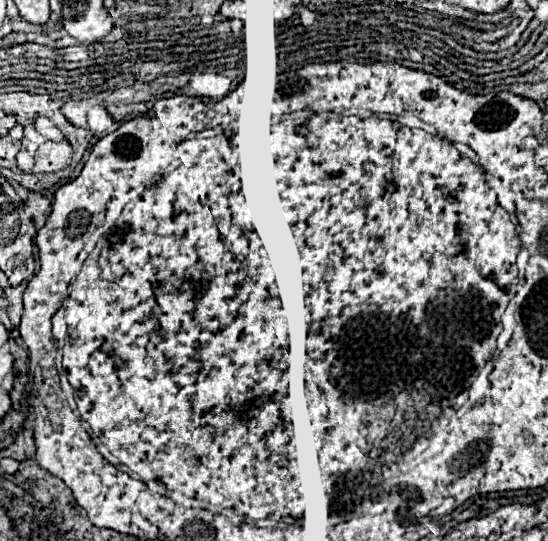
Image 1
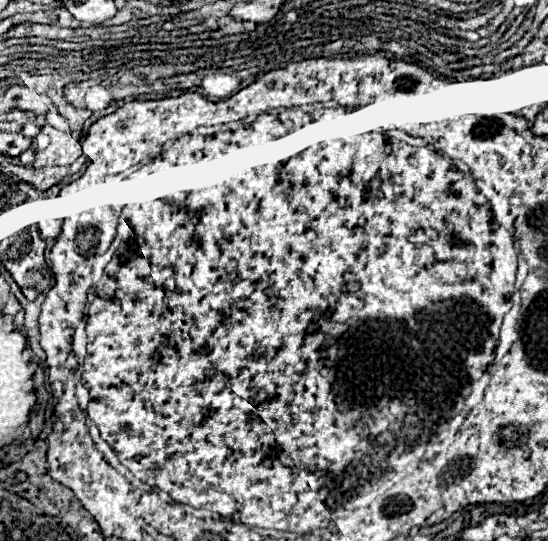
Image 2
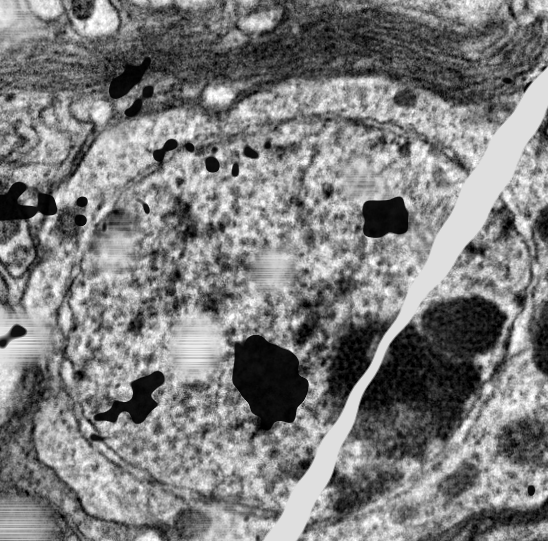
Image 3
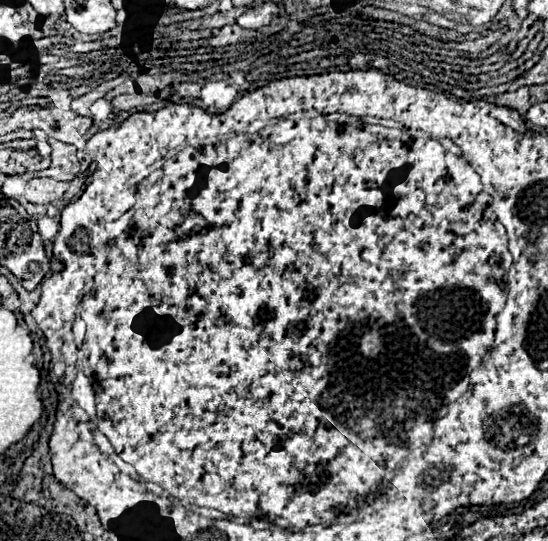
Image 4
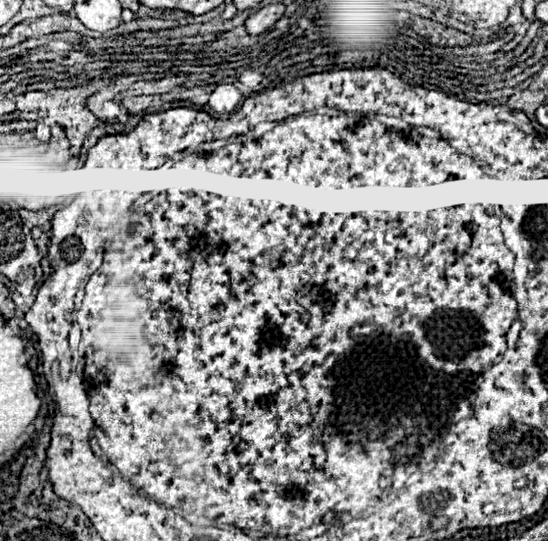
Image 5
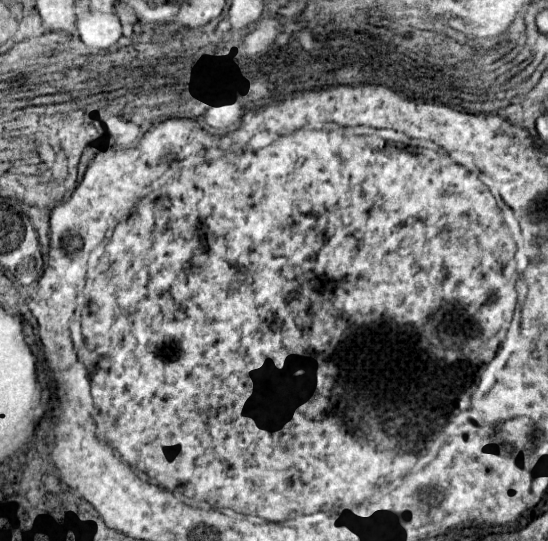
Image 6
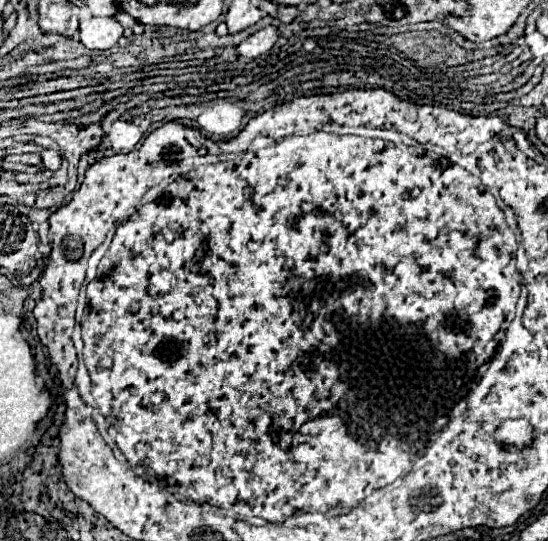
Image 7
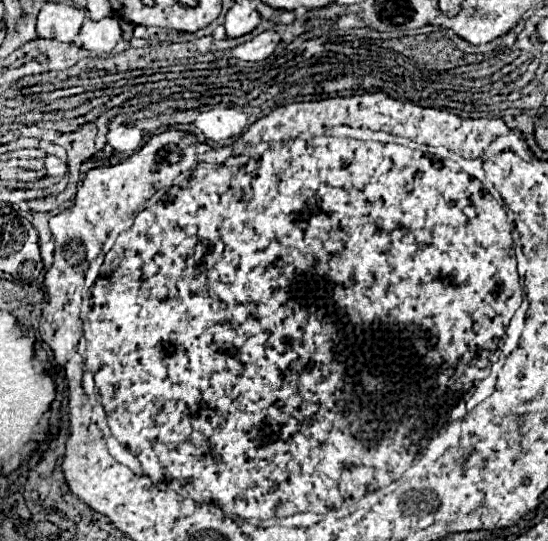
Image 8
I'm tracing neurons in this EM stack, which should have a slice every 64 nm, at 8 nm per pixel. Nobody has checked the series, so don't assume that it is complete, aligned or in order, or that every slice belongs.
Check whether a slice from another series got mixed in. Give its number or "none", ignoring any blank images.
none

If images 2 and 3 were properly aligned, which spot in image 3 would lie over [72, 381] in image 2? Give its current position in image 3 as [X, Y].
[56, 356]

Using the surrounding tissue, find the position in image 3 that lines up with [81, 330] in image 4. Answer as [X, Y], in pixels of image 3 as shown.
[69, 318]

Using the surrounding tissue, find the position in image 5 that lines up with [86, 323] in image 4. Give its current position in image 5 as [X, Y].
[78, 328]

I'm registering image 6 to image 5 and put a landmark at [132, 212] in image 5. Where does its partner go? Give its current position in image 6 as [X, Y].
[132, 203]

